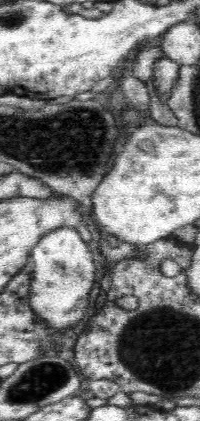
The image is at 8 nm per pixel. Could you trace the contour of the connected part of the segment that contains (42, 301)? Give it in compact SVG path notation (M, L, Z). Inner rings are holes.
M60 227L47 232L31 248L30 307L49 325L49 330L71 330L84 318L90 290L96 280L94 259L88 243L74 227Z

